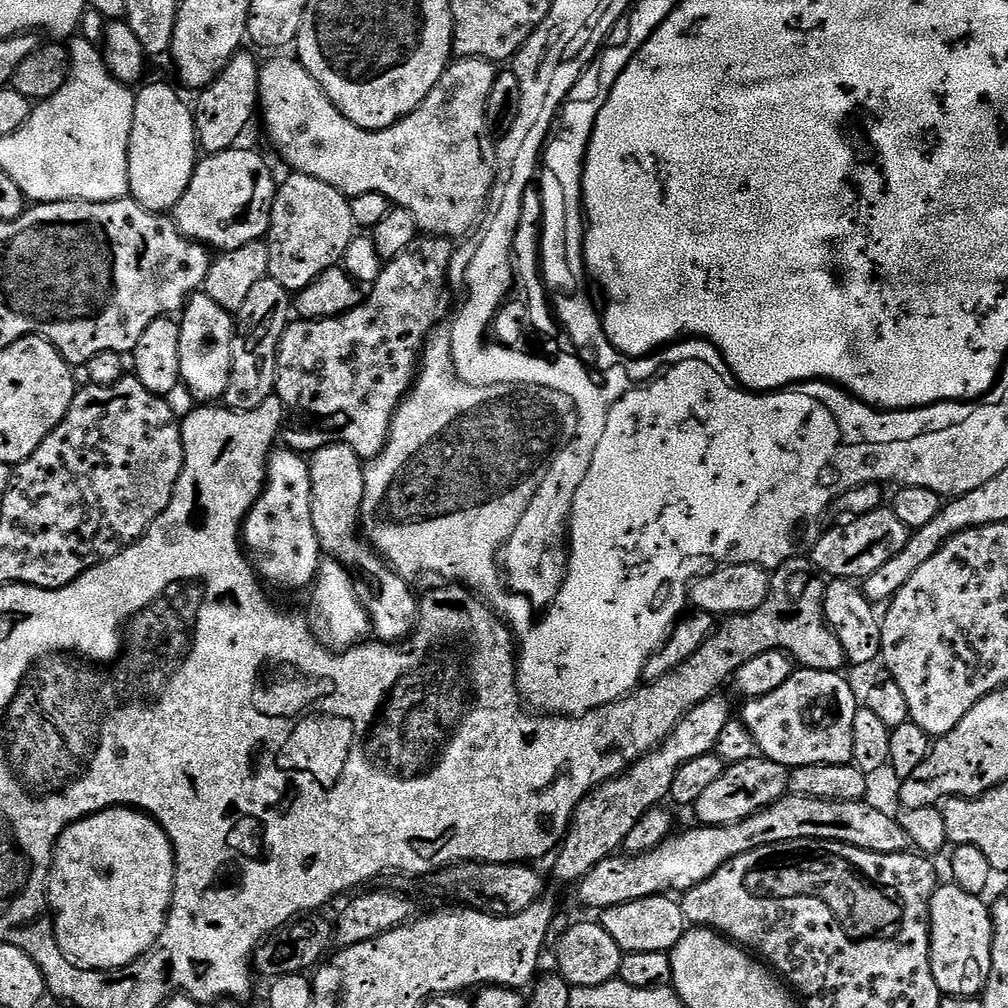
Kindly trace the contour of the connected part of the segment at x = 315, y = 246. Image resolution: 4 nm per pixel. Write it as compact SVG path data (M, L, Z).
M301 172L288 174L285 180L279 181L276 197L272 203L270 226L266 243L268 246L268 276L278 286L282 286L290 294L310 286L326 270L337 267L344 259L346 246L350 246L352 237L358 229L354 222L354 214L350 214L350 199L344 193L334 190L334 186L326 186L318 178L310 178Z

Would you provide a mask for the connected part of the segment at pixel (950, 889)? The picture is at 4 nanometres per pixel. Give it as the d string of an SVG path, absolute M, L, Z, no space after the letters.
M951 882L941 883L930 898L930 962L944 996L979 997L988 984L992 969L992 913L984 902Z

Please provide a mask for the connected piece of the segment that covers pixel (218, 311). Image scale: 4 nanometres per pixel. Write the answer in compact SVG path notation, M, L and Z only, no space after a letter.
M203 290L192 296L182 309L180 326L180 378L197 401L219 401L230 386L232 373L233 313L222 310Z

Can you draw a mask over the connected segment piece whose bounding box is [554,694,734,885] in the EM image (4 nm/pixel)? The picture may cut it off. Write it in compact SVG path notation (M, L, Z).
M717 694L696 704L653 752L636 760L621 776L599 784L578 802L568 832L554 856L556 876L562 883L575 885L589 876L598 862L617 855L623 849L626 834L642 822L651 808L661 807L671 797L674 774L678 774L680 767L686 762L694 762L694 758L715 752L722 729L734 716L731 706L722 697Z

